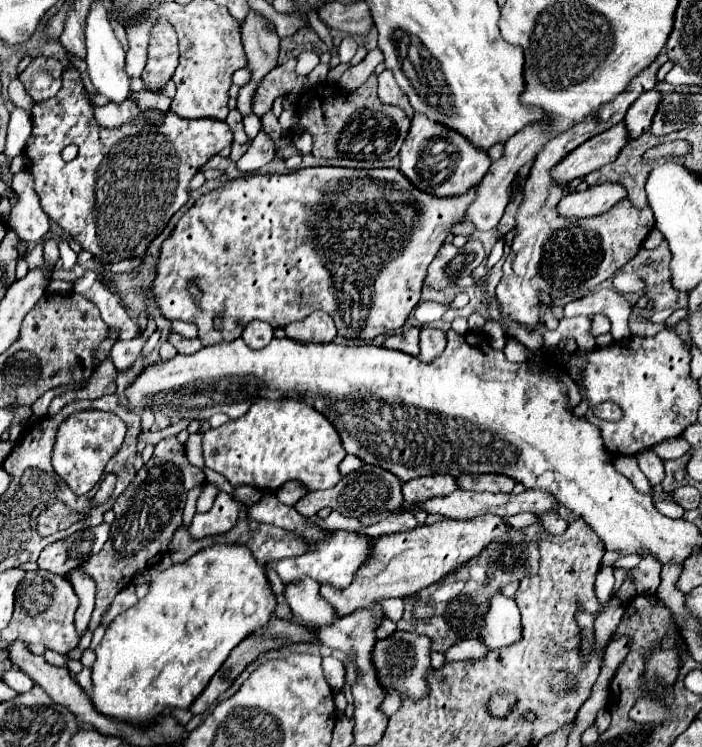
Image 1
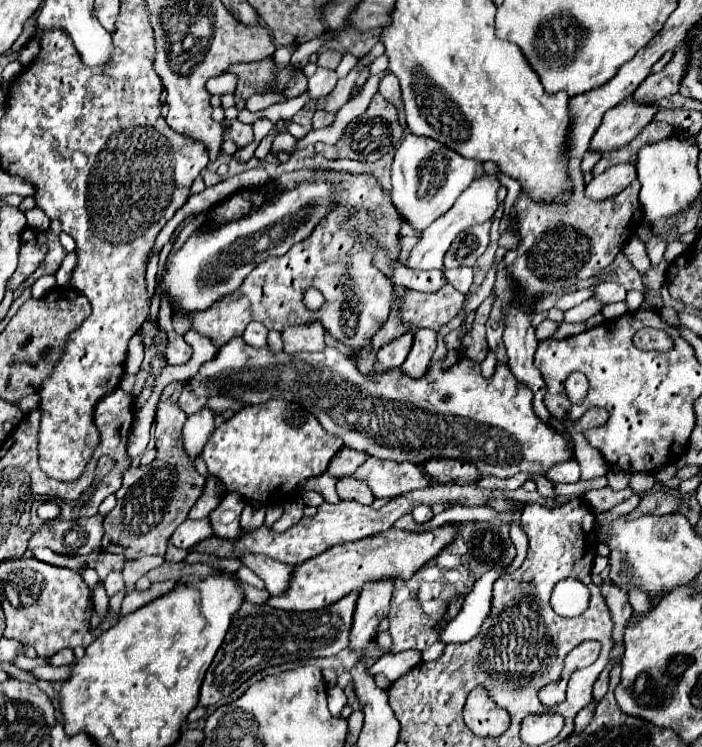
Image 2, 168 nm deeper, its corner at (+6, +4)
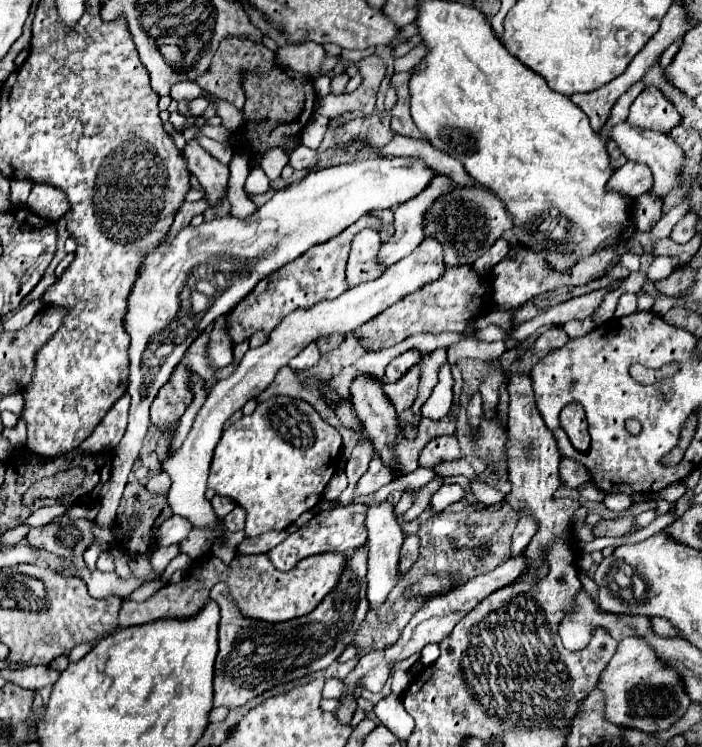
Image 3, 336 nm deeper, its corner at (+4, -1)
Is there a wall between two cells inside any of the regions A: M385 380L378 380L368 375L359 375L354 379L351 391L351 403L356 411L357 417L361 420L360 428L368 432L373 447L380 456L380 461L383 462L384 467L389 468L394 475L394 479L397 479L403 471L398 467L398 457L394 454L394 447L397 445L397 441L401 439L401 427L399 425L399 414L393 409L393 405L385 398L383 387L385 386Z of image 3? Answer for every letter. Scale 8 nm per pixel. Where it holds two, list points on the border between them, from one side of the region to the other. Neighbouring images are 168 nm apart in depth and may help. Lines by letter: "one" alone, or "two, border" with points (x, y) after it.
A: one

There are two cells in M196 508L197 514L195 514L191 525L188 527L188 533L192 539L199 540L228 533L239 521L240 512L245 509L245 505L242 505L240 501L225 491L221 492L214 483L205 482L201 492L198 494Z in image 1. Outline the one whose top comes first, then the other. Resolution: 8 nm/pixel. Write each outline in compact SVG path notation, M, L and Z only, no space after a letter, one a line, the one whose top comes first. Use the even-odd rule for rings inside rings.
M205 482L198 494L196 502L197 514L208 512L219 493L221 493L221 490L214 483Z
M222 491L216 496L213 506L208 512L195 514L188 527L188 533L194 540L228 533L239 521L240 512L243 509L245 509L245 505Z

